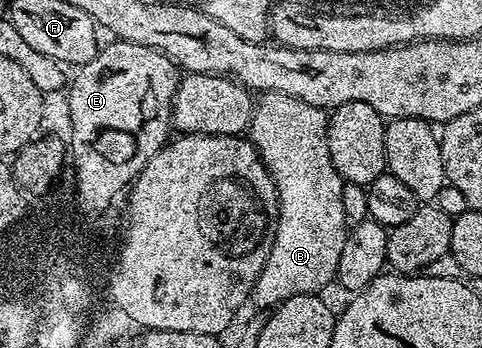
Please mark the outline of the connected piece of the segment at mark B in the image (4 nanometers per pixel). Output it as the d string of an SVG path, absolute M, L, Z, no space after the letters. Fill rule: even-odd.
M280 91L261 94L252 112L250 138L263 157L268 172L272 174L280 198L276 240L250 299L253 304L256 302L257 308L275 309L295 295L323 292L323 287L336 279L338 257L342 257L342 245L350 230L342 213L342 189L345 182L330 161L328 121L325 112L319 107L311 107L309 103L283 95Z

